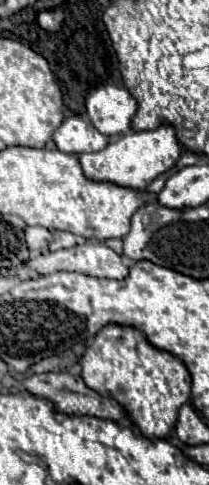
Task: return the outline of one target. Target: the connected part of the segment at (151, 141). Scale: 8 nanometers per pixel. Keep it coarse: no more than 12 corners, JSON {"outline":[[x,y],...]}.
{"outline":[[170,125],[82,153],[90,181],[144,191],[180,157]]}

